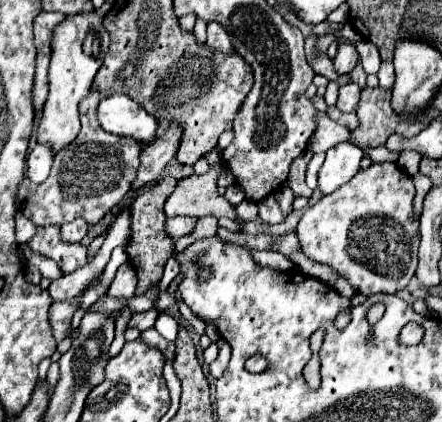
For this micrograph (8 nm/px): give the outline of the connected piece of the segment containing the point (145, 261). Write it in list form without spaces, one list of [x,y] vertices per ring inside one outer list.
[[[167,176],[151,186],[147,186],[145,190],[141,190],[141,194],[135,198],[135,202],[131,204],[131,240],[129,240],[129,246],[127,246],[127,254],[129,254],[129,260],[137,272],[137,288],[135,288],[135,296],[141,296],[149,286],[157,284],[163,276],[163,268],[165,268],[165,262],[173,256],[173,238],[165,232],[165,212],[163,212],[163,204],[165,200],[169,198],[169,194],[173,192],[177,180]]]

